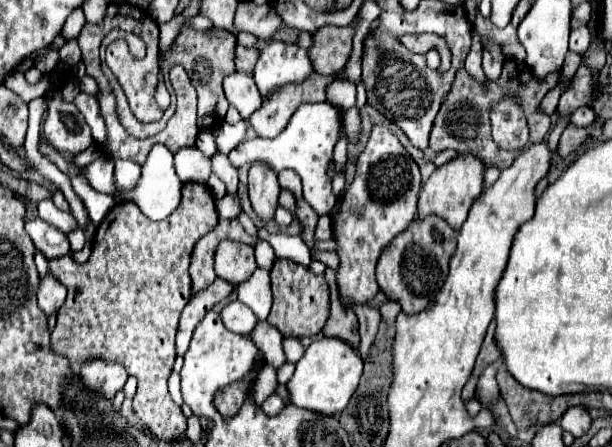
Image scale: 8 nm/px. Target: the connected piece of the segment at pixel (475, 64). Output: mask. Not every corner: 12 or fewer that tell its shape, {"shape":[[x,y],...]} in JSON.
{"shape":[[473,32],[473,46],[465,62],[469,76],[485,84],[487,76],[481,68],[481,40]]}

